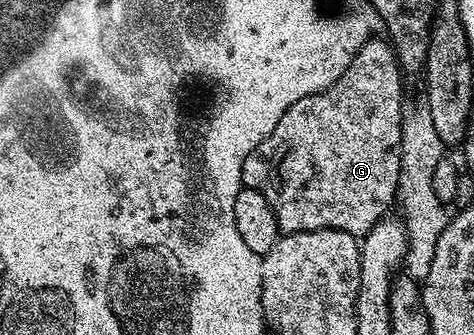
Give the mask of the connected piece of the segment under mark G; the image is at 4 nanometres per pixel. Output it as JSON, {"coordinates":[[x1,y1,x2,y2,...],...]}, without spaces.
{"coordinates":[[369,38,364,43,362,50,358,50,354,62,350,62,350,66,344,71,342,78,338,78,338,82,334,82,332,87,327,88,325,92,314,94,310,98,302,98,298,102,294,102,294,106,290,106,286,110,286,114,282,114,282,122,278,122,278,126,274,126,270,138,262,141,246,158,242,177,243,187,258,190,264,195,266,202,270,202,270,210,274,210,274,214,278,218,281,233,338,230,362,238,378,221,389,215,388,207,393,207,400,173,400,139,404,129,406,103,404,104,404,88,400,85,402,70,396,62,395,51,387,39,376,39]]}

